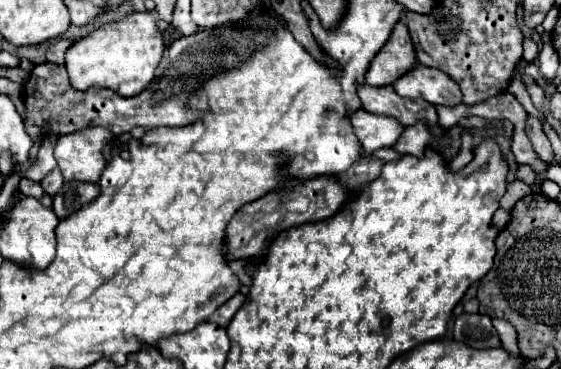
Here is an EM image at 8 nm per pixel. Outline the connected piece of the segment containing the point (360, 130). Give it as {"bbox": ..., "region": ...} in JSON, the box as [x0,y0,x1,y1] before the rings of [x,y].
{"bbox":[350,110,404,152],"region":[[[366,110],[354,112],[350,116],[350,122],[352,122],[356,138],[360,140],[360,144],[364,146],[366,152],[374,152],[374,150],[392,146],[404,130],[404,126],[398,120],[394,120],[390,116],[370,114]]]}

